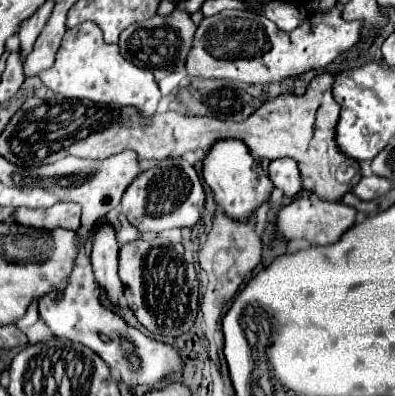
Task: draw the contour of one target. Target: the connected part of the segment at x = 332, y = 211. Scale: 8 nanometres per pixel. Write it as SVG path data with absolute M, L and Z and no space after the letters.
M299 197L285 205L277 215L277 231L283 233L285 241L305 239L311 245L331 245L341 239L341 235L355 223L355 207L341 201L323 201L319 197Z

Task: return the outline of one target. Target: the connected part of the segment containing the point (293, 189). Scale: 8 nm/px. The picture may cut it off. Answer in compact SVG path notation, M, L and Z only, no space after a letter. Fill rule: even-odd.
M283 157L283 159L275 159L269 163L267 167L267 175L273 181L273 185L277 189L281 189L287 197L293 197L299 193L301 189L301 179L299 179L299 167L293 159Z

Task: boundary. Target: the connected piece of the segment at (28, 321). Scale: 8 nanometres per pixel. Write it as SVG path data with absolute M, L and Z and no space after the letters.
M32 301L29 309L27 309L27 313L21 319L17 320L15 325L20 331L26 333L28 329L38 320L38 318L38 301Z

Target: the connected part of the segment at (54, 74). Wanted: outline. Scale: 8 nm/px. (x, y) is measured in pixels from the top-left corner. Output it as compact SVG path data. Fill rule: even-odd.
M81 23L79 27L67 29L67 33L61 39L61 47L55 55L55 63L47 71L41 71L39 79L47 89L61 97L89 99L93 103L133 105L145 117L157 111L157 103L161 99L153 75L123 59L117 45L103 43L103 31L99 31L97 23Z

